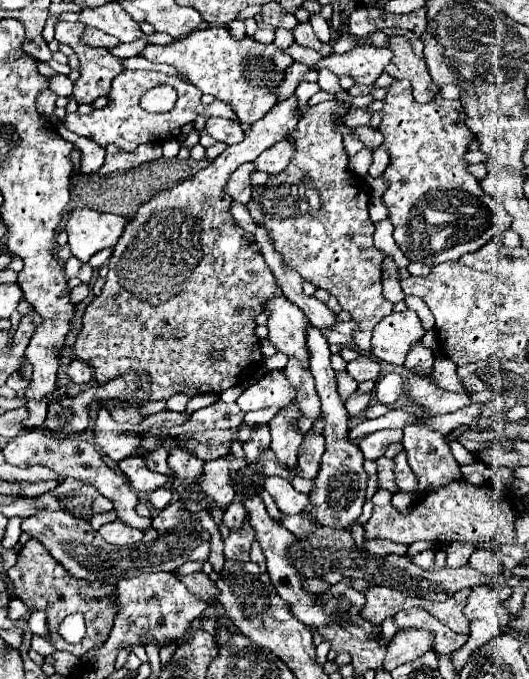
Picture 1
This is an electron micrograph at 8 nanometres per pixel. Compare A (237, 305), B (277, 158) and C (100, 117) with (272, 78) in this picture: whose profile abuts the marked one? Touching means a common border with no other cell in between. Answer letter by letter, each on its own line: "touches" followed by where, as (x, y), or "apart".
A: touches (265, 113)
B: apart
C: touches (228, 105)

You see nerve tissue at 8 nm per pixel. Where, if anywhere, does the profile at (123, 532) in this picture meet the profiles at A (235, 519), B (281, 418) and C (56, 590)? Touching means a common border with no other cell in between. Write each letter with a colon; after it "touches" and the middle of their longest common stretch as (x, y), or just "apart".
A: apart
B: apart
C: apart

